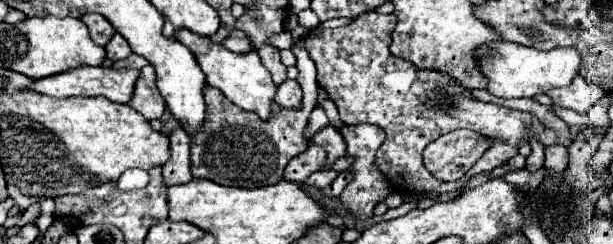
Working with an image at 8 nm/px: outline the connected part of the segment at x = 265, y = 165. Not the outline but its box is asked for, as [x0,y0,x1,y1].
[183,26,317,188]

